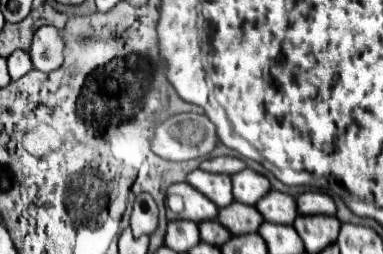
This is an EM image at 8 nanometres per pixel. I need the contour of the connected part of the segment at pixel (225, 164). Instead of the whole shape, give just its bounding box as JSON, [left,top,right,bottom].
[200,156,246,176]

